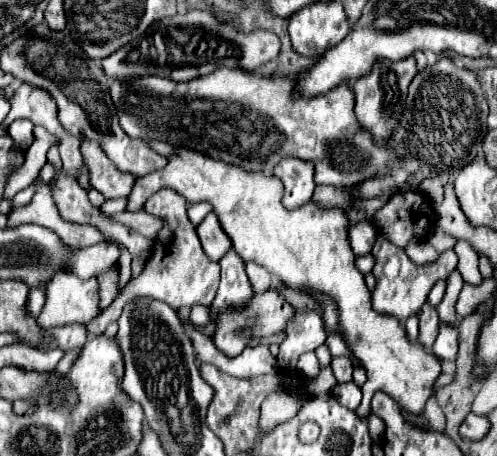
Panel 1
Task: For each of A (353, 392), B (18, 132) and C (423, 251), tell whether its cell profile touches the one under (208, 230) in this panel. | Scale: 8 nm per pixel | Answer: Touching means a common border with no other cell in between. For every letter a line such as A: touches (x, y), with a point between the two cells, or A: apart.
A: apart
B: apart
C: apart

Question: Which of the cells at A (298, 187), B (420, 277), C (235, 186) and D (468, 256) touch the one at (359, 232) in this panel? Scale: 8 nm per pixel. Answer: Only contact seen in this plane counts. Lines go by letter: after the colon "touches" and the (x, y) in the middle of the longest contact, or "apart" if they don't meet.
A: apart
B: touches (374, 242)
C: touches (349, 242)
D: apart

